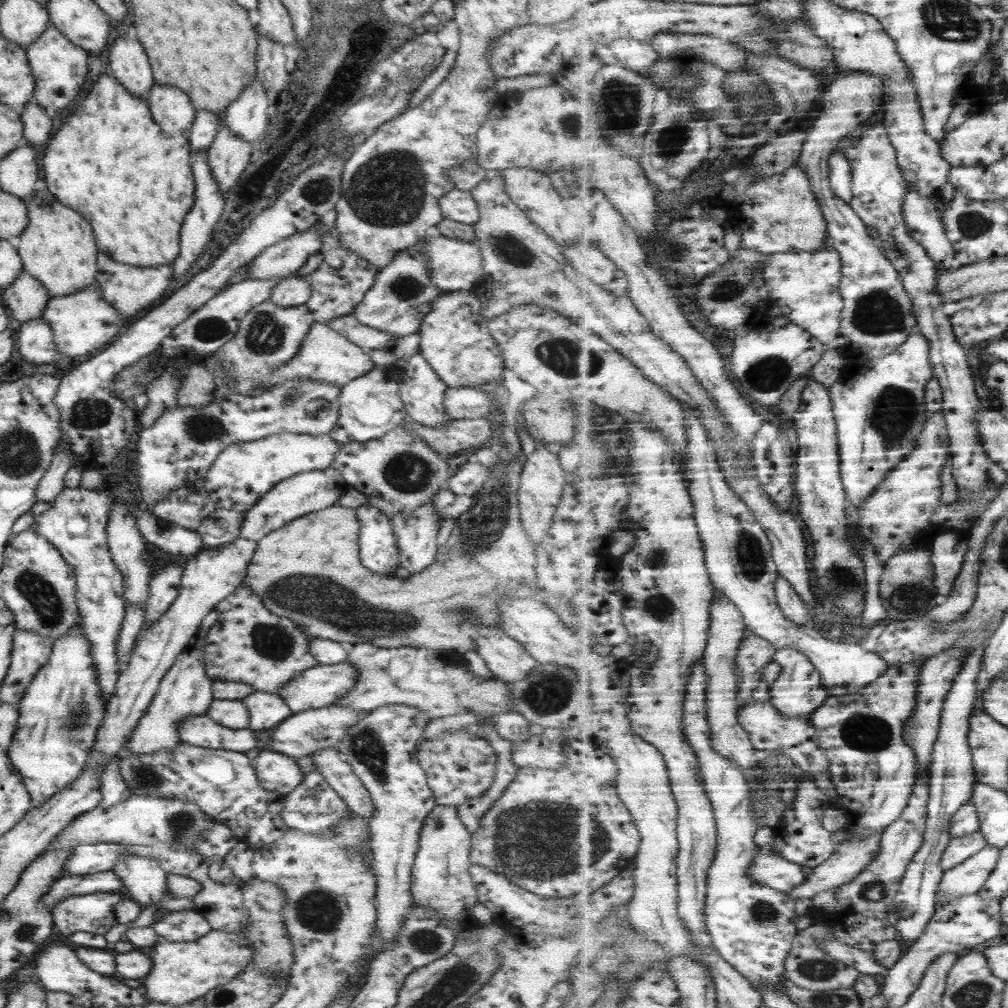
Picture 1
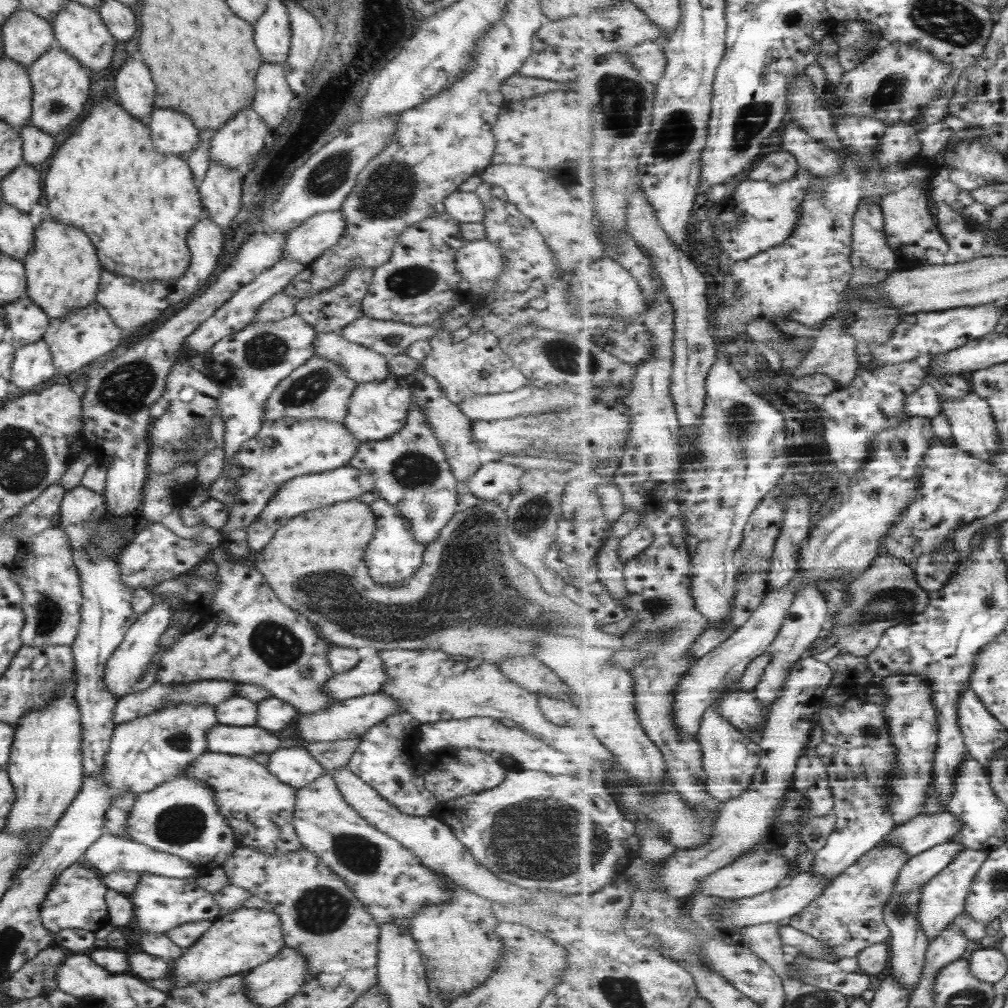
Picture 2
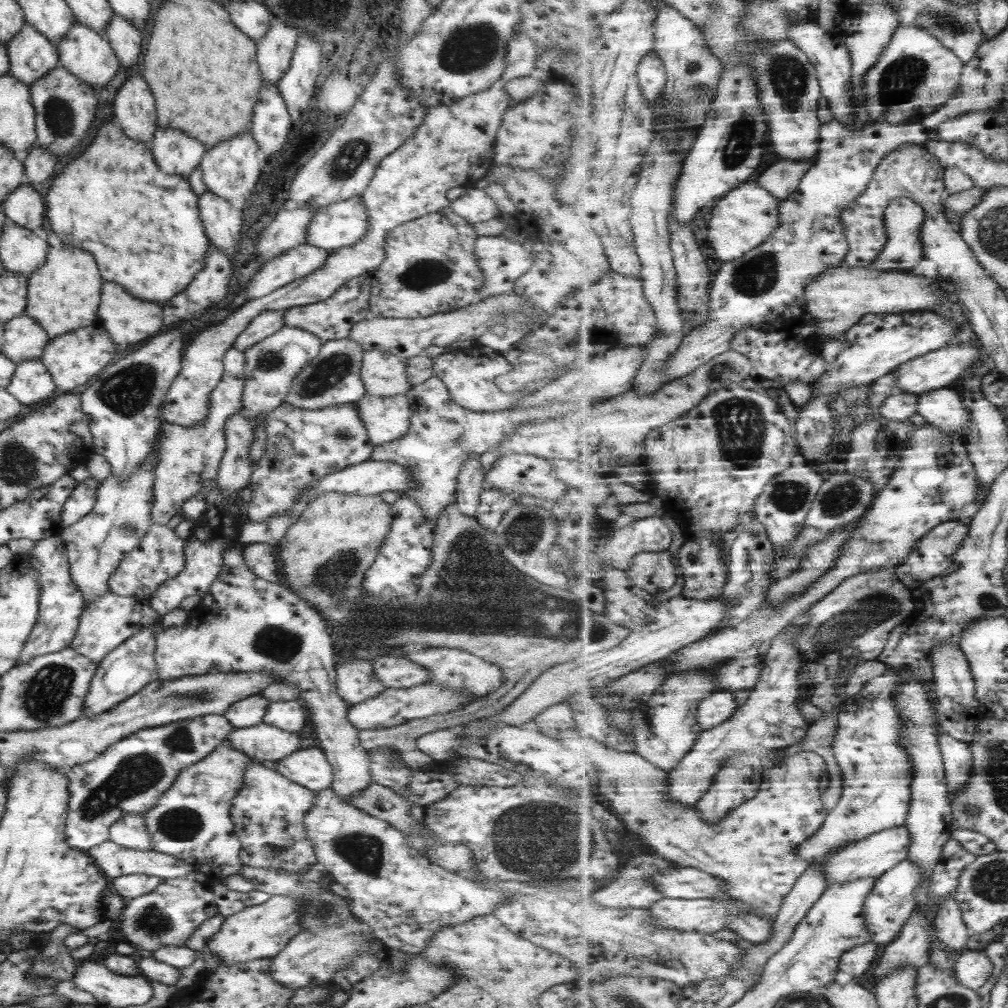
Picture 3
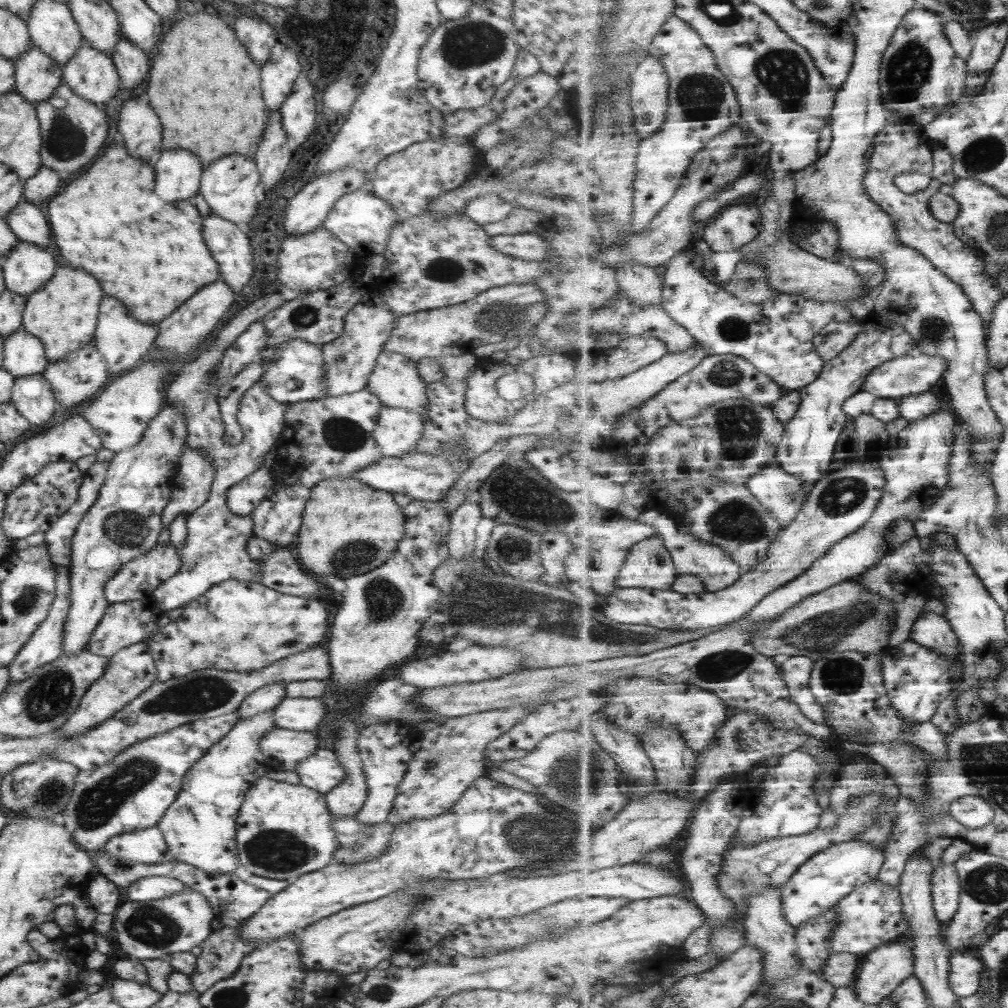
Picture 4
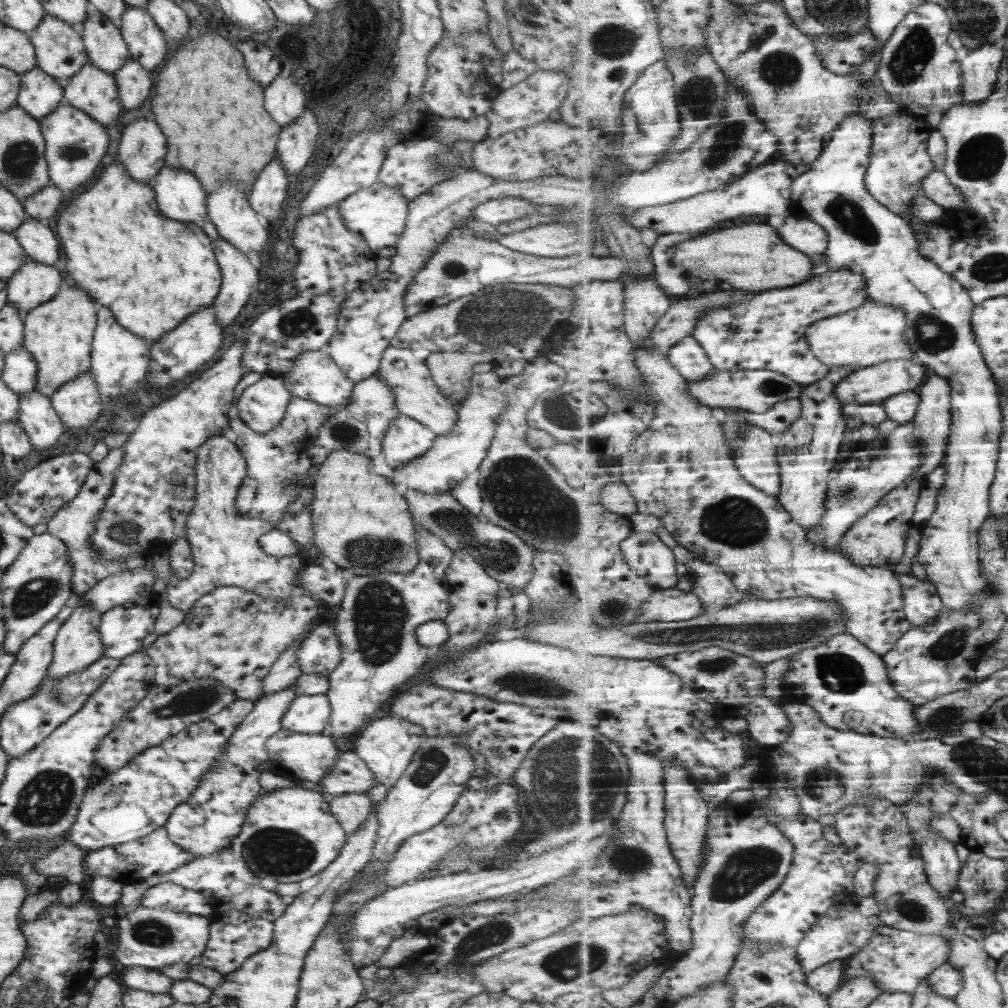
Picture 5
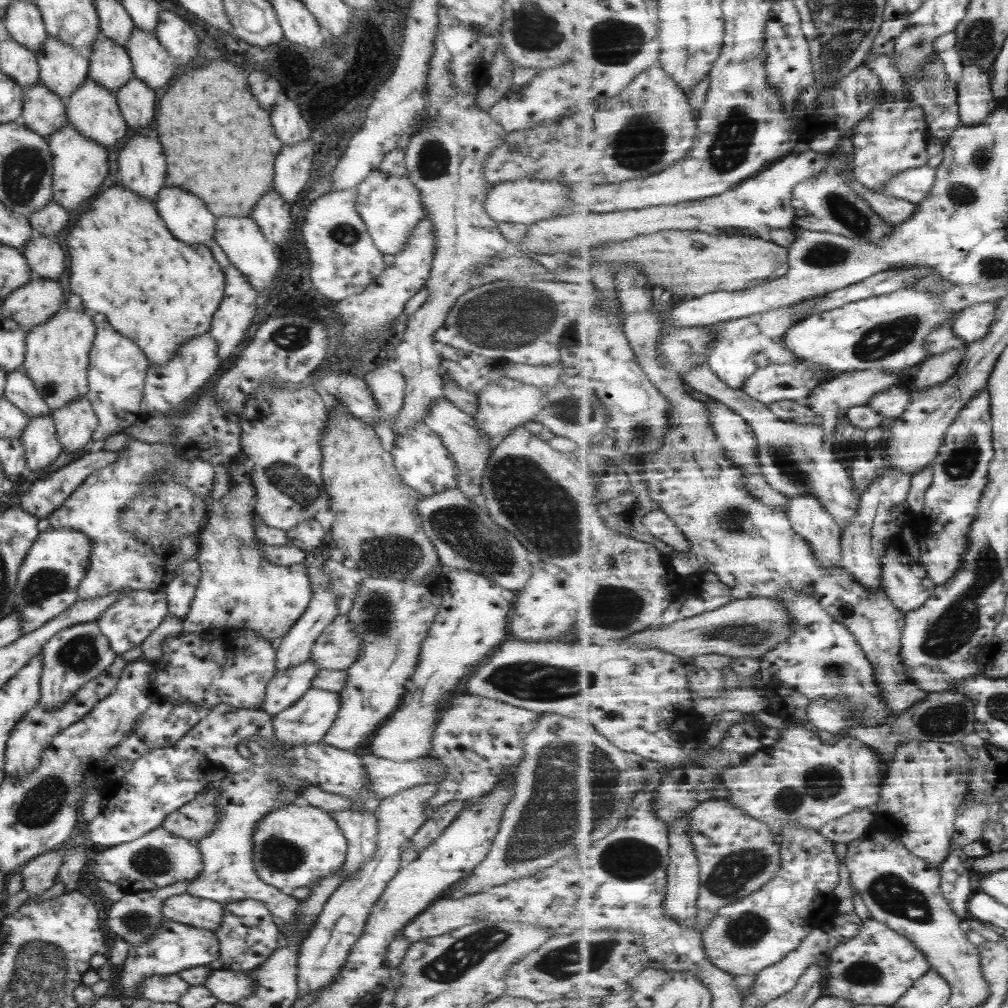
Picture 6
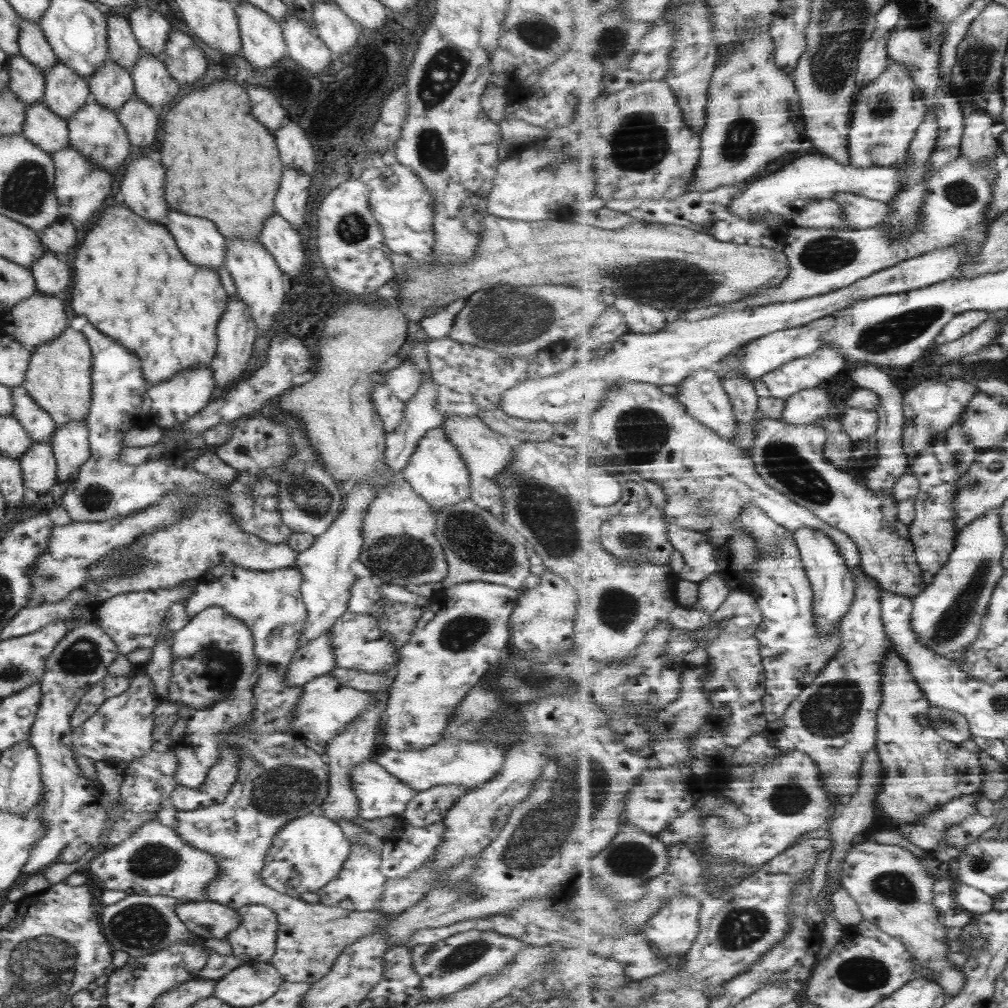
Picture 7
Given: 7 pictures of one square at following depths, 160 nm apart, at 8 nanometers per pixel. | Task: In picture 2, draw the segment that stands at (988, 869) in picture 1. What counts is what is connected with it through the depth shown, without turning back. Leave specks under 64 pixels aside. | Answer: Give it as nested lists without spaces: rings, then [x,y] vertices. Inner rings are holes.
[[[967,849],[957,857],[952,865],[936,874],[935,878],[924,886],[923,900],[920,902],[920,928],[928,935],[931,942],[932,938],[938,937],[954,918],[964,912],[968,896],[972,892],[971,886],[989,857],[989,853],[980,849]]]

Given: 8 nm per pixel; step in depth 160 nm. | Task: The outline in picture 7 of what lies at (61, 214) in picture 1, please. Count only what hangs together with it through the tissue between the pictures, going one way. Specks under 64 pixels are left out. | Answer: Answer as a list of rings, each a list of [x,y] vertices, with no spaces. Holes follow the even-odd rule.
[[[66,326],[53,340],[30,352],[21,384],[28,396],[49,415],[56,427],[72,420],[85,420],[91,400],[91,355],[85,337]]]

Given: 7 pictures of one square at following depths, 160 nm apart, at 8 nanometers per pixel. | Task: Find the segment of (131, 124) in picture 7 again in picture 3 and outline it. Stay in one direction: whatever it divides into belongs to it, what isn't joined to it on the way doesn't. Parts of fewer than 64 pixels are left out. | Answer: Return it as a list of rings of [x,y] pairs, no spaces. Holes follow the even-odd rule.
[[[114,14],[100,35],[109,47],[120,66],[127,68],[137,62],[137,56],[141,54],[141,33],[132,25],[132,22]]]

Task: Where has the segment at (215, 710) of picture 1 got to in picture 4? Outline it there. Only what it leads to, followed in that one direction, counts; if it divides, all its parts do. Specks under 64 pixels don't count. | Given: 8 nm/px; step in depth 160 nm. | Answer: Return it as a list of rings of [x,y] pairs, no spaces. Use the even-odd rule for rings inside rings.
[[[271,683],[256,688],[240,702],[237,709],[237,721],[247,720],[255,714],[271,711],[283,697],[285,697],[283,683]]]

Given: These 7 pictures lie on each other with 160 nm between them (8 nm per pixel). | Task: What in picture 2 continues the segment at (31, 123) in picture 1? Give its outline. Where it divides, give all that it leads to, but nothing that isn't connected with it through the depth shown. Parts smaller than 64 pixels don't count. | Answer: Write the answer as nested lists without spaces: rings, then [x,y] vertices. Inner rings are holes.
[[[26,122],[18,130],[21,139],[22,162],[38,168],[40,164],[49,160],[52,156],[55,140],[50,134],[35,128],[30,122]]]

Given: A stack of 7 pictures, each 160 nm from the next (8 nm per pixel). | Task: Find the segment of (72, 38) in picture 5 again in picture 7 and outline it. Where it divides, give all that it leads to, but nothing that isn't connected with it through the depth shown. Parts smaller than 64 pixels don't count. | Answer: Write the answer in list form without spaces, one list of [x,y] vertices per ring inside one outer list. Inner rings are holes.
[[[58,60],[44,70],[43,76],[42,103],[65,120],[90,99],[87,80]]]

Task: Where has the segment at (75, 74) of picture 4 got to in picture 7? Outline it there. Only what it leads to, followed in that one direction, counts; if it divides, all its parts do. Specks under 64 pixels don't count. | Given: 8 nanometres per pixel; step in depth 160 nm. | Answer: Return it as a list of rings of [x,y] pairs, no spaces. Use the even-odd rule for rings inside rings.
[[[91,99],[86,101],[66,120],[66,125],[68,145],[76,148],[79,154],[88,156],[93,148],[105,150],[105,158],[101,162],[101,167],[111,175],[117,172],[117,168],[126,163],[134,152],[129,144],[126,130],[118,121],[115,111],[105,108]]]

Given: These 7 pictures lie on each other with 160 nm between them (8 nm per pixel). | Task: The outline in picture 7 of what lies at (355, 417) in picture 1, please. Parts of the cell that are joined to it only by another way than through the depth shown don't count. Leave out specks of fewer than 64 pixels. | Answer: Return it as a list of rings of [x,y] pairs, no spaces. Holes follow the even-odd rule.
[[[441,426],[427,430],[417,441],[410,460],[401,472],[401,477],[408,481],[411,490],[421,497],[432,509],[449,504],[457,504],[469,498],[469,475],[463,459],[449,439],[446,439]]]

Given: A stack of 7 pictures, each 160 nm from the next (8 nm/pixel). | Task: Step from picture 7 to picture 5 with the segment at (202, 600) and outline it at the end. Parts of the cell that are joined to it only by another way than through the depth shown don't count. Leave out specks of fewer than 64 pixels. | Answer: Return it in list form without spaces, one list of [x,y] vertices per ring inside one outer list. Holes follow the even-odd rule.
[[[221,430],[214,432],[197,447],[194,505],[185,519],[184,528],[193,566],[187,578],[169,577],[166,584],[169,606],[188,612],[198,598],[218,586],[236,586],[265,598],[287,598],[299,593],[299,588],[296,588],[296,576],[302,568],[299,557],[295,554],[291,558],[277,558],[265,554],[257,544],[257,539],[273,526],[257,518],[237,516],[235,499],[245,475],[244,458]]]

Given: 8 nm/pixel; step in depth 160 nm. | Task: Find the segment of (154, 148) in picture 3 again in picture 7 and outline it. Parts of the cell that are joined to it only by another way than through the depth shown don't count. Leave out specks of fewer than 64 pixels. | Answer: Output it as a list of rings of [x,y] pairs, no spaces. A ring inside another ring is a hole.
[[[169,210],[164,226],[187,263],[197,267],[205,267],[215,272],[223,266],[225,239],[215,230],[213,222],[207,222],[205,218],[195,218],[195,216],[187,216],[187,214]]]

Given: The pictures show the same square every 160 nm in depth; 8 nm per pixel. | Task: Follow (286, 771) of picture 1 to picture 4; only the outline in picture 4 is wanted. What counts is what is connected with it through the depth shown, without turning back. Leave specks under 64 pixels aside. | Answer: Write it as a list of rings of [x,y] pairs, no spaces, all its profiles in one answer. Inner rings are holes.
[[[316,748],[313,755],[295,765],[293,772],[299,778],[299,785],[324,795],[343,781],[345,772],[341,766],[332,750]]]

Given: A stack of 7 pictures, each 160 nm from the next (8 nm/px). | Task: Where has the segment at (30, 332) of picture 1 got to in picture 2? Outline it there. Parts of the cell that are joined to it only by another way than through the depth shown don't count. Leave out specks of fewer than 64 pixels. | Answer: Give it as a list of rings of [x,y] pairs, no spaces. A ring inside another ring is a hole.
[[[39,339],[14,350],[6,378],[21,393],[27,393],[39,389],[55,374],[48,346]]]

